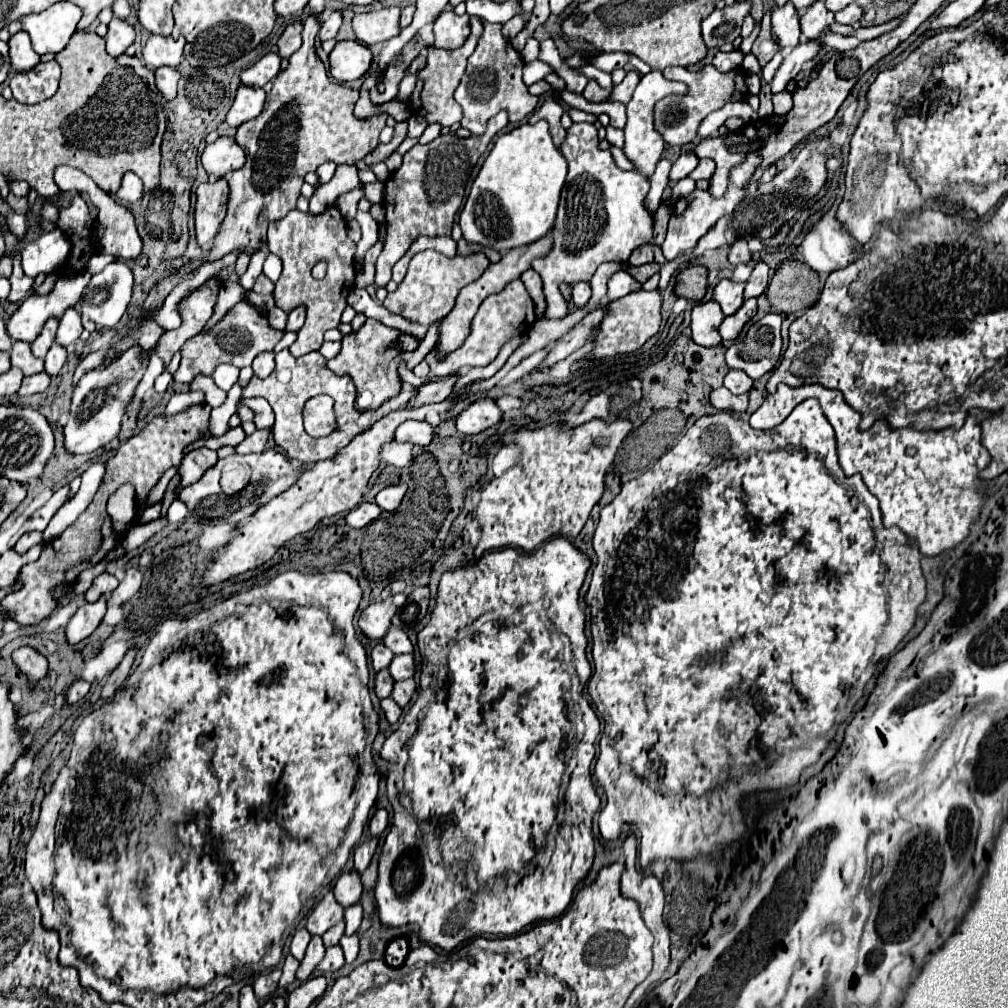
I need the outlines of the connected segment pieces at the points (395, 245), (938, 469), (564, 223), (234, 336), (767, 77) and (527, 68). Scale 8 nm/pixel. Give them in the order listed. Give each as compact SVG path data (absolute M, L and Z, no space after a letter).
M500 111L494 119L490 119L490 125L484 135L468 139L460 139L456 135L440 135L428 145L414 145L406 155L404 163L398 171L390 175L384 187L384 207L386 207L386 243L376 259L376 277L374 277L374 289L386 287L386 283L392 277L394 263L410 249L414 239L420 235L426 237L442 237L450 235L454 215L458 207L462 205L464 189L468 183L468 177L472 173L472 167L480 159L480 155L486 151L488 143L494 135L498 135L508 123L506 111Z
M778 385L776 391L772 395L766 397L766 401L760 405L758 411L754 411L750 415L750 425L754 429L772 429L776 425L780 425L784 421L784 417L790 415L790 411L800 405L806 399L818 399L820 407L826 415L826 419L830 421L830 425L834 427L836 439L838 439L838 455L840 455L840 465L846 473L846 477L852 477L854 473L860 473L866 487L870 489L872 495L878 497L880 501L880 511L882 511L882 523L886 527L900 527L902 531L906 531L908 539L920 547L922 555L940 555L942 551L956 547L958 543L962 543L968 533L970 533L970 525L978 519L980 507L984 503L984 495L978 491L980 485L984 485L984 481L978 481L978 473L982 469L988 467L990 459L986 461L986 449L980 445L980 421L984 419L982 411L974 409L970 411L966 423L962 429L954 431L954 429L942 429L942 431L914 431L912 427L906 429L890 429L886 421L876 421L872 425L872 429L868 431L858 431L858 423L860 419L850 419L850 415L858 417L850 407L846 407L846 401L842 397L840 391L836 389L826 389L822 385L804 385L804 387L788 387L788 385Z
M574 123L568 129L560 153L568 163L568 175L554 223L554 247L548 255L534 259L530 265L542 277L548 319L561 319L568 311L566 300L558 296L558 285L562 281L576 283L592 279L596 267L604 261L626 263L636 247L652 241L654 223L640 197L626 201L626 187L640 187L634 179L646 177L616 167L610 151L598 149L598 133L592 123Z
M238 303L228 311L222 321L218 321L208 331L188 339L188 343L182 347L182 361L178 371L174 373L174 381L178 383L192 383L196 375L212 375L216 365L230 363L236 367L250 367L254 357L262 351L272 351L274 345L282 339L284 331L276 331L268 325L268 319L254 311L248 303Z
M778 53L764 69L762 69L762 73L760 73L760 77L764 79L764 81L772 81L772 77L774 77L774 73L778 71L778 67L780 67L780 63L782 63L782 55Z
M532 61L532 63L526 63L524 65L524 83L526 85L532 85L536 81L542 81L548 73L552 73L552 69L542 63L542 61Z

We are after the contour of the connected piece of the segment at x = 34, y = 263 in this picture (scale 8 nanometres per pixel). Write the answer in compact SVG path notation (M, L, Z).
M54 229L24 245L18 253L22 257L22 269L28 277L36 277L38 273L48 275L66 263L70 255L70 243L60 229Z

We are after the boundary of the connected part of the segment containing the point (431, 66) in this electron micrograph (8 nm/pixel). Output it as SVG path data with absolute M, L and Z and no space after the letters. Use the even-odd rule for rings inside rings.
M472 17L470 25L472 25L472 33L460 49L444 51L444 49L428 47L428 63L422 71L418 71L418 81L422 85L422 89L418 93L420 101L416 101L416 103L410 101L410 105L414 105L414 109L416 109L416 113L422 113L422 117L426 117L428 123L440 123L440 125L450 127L462 119L462 107L458 107L458 103L454 101L454 89L458 87L458 83L464 75L464 69L466 69L466 59L472 55L476 41L482 33L482 19Z

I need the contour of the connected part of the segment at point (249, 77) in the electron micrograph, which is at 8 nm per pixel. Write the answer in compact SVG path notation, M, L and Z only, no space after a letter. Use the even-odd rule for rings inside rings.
M268 53L262 59L258 59L252 67L244 69L240 73L240 81L244 85L252 87L264 87L268 81L272 81L280 71L280 57L276 53Z

